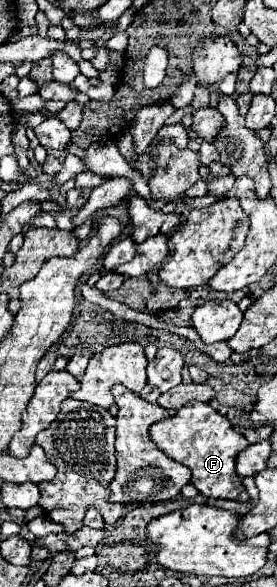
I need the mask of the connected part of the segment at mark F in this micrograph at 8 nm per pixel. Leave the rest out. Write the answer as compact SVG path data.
M193 400L193 402L185 404L175 416L155 422L149 428L149 434L151 434L153 442L157 442L157 446L161 450L165 450L165 454L169 454L169 458L185 464L193 472L191 484L203 496L237 500L237 502L249 500L249 494L247 494L245 486L241 484L241 478L235 472L235 458L241 450L245 450L245 446L249 442L243 434L239 434L231 426L227 416L219 414L209 404Z

